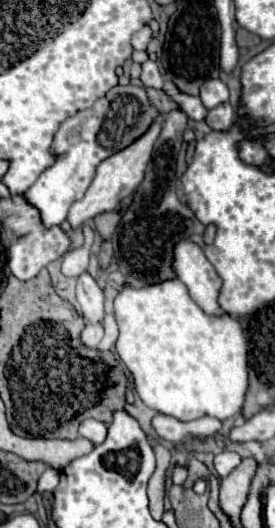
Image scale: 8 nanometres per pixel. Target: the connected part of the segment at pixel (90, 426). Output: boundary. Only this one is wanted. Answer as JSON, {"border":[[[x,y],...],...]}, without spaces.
{"border":[[[85,420],[79,426],[79,434],[87,440],[91,440],[93,444],[103,444],[107,438],[107,424],[97,422],[97,420]]]}

